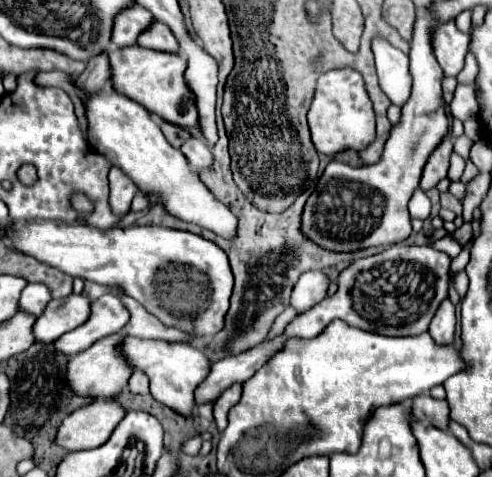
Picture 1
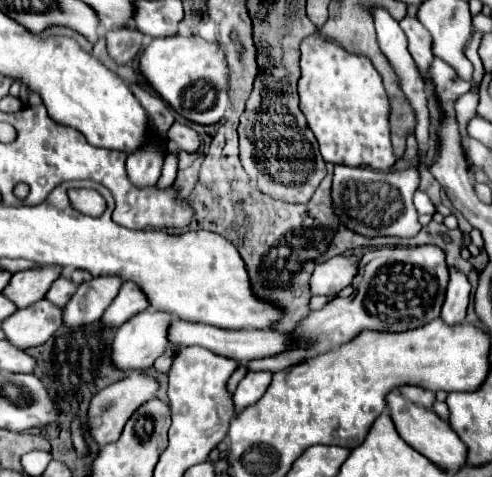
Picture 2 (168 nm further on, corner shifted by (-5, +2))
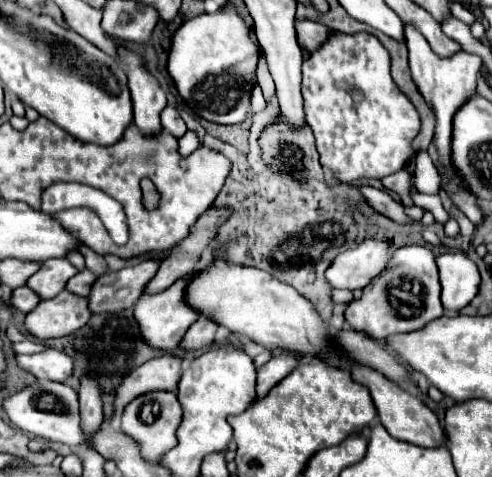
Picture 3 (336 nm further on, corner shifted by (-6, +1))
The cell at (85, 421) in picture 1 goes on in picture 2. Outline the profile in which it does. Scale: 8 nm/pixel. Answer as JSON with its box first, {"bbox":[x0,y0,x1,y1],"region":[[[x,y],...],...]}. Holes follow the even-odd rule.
{"bbox":[88,370,158,444],"region":[[[134,370],[130,372],[132,376],[126,376],[114,384],[110,384],[108,388],[100,390],[92,402],[90,402],[90,410],[88,410],[88,430],[90,430],[90,436],[98,442],[98,444],[110,444],[110,442],[116,442],[122,434],[122,428],[126,424],[126,420],[132,416],[132,412],[136,408],[140,408],[146,400],[152,400],[156,398],[156,392],[158,392],[158,382],[154,376],[148,376],[146,372],[140,372],[140,370]]]}

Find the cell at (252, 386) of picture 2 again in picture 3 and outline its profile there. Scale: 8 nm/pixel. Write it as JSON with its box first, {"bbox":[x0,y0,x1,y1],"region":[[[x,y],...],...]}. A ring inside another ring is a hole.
{"bbox":[255,355,297,399],"region":[[[287,355],[271,357],[271,361],[257,371],[257,385],[255,385],[257,399],[263,399],[271,387],[275,387],[281,379],[285,379],[293,371],[295,365],[297,365],[295,357],[287,357]]]}

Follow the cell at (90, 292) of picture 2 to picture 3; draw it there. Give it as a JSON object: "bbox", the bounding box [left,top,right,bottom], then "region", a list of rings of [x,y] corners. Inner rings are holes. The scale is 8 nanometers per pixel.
{"bbox":[89,259,157,313],"region":[[[147,259],[133,267],[99,275],[89,295],[91,313],[117,313],[133,307],[157,267],[157,261]]]}

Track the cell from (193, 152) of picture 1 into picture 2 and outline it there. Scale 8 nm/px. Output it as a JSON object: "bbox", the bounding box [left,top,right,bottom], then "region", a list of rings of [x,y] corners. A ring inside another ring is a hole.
{"bbox":[168,122,200,152],"region":[[[174,122],[168,130],[168,138],[180,148],[180,150],[186,150],[186,152],[198,152],[200,148],[200,136],[186,124],[182,122]]]}

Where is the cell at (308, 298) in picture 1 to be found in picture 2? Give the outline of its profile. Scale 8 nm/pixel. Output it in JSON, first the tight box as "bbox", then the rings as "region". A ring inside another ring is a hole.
{"bbox":[310,256,360,296],"region":[[[334,256],[322,264],[312,274],[310,286],[312,294],[326,294],[326,296],[336,296],[342,288],[350,286],[354,276],[358,274],[360,258],[358,256]]]}

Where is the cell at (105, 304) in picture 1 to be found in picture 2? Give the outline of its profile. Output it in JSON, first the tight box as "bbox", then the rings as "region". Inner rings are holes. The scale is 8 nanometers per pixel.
{"bbox":[102,282,148,328],"region":[[[124,282],[114,304],[110,304],[110,308],[104,312],[102,322],[118,328],[126,320],[130,320],[130,316],[134,316],[146,308],[148,308],[148,298],[138,288],[138,284],[136,282]]]}

